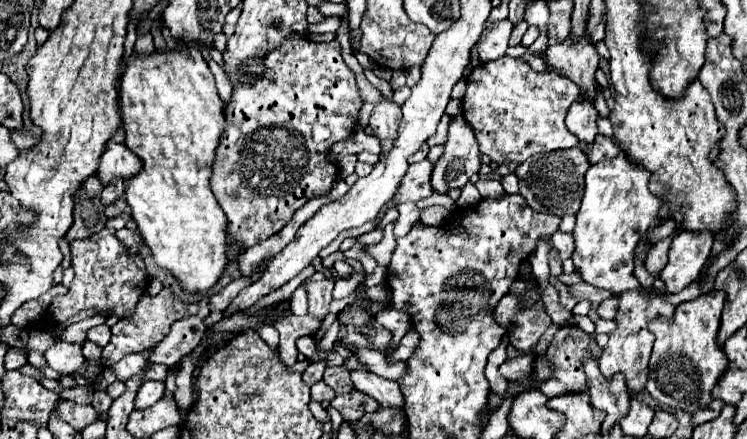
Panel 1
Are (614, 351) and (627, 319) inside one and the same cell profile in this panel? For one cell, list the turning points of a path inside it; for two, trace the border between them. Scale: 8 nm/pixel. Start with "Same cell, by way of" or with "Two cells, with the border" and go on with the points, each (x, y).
Same cell, by way of (616, 335)

